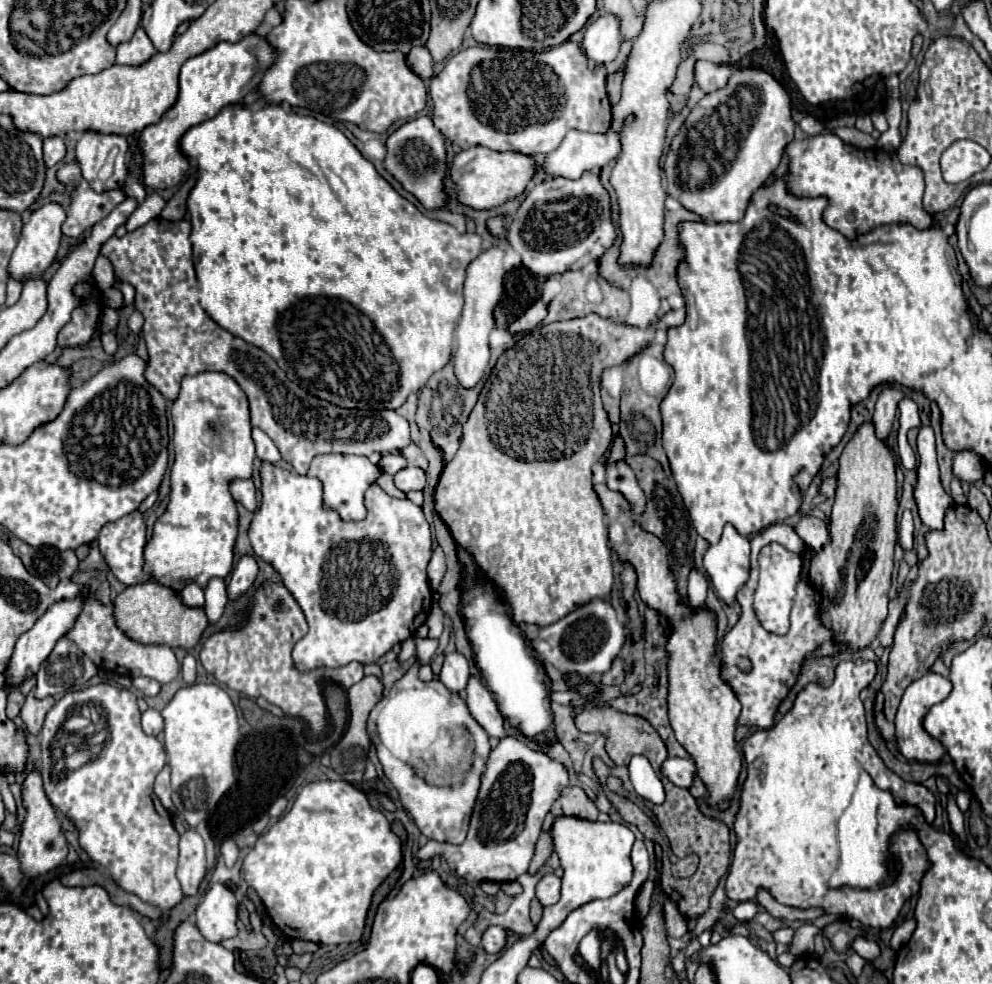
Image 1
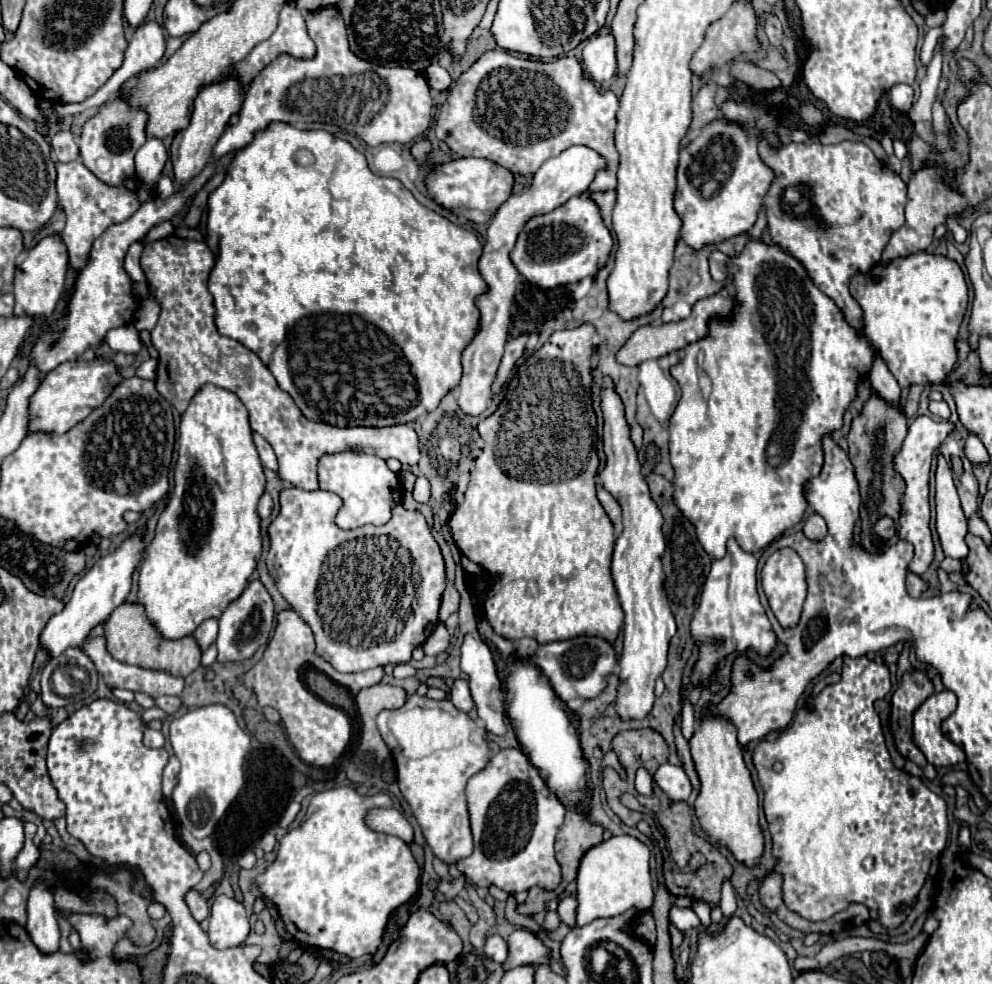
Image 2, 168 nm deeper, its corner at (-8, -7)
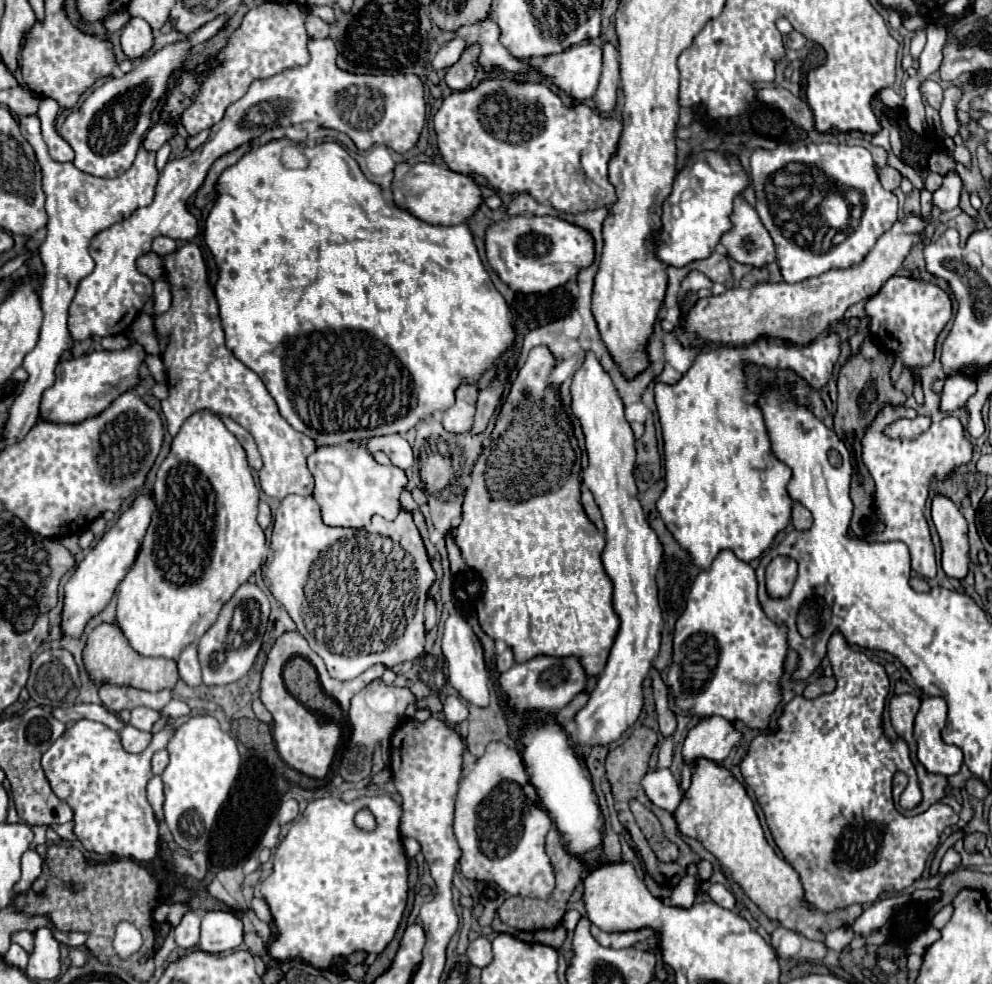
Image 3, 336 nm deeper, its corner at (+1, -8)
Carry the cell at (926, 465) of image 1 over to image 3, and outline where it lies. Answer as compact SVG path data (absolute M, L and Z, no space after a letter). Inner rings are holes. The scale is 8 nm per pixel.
M934 496L932 520L942 542L942 568L948 578L966 578L970 566L968 522L946 496Z

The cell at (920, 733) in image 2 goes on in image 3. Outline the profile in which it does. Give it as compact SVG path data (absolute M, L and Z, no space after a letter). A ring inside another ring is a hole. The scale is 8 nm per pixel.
M924 698L914 722L914 736L918 740L918 760L932 772L932 766L962 766L962 750L948 746L940 738L940 730L946 726L946 702L942 698Z

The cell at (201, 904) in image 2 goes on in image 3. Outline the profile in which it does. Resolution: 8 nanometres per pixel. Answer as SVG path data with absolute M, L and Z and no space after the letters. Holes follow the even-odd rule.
M188 912L182 922L174 928L174 940L176 946L182 950L194 950L198 948L200 938L200 916L196 912Z

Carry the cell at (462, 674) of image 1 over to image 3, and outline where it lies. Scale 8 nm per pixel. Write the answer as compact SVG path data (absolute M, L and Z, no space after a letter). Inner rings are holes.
M448 696L448 698L444 700L442 714L444 714L444 722L446 722L446 724L458 726L458 724L462 724L462 722L468 718L468 706L466 706L460 698Z

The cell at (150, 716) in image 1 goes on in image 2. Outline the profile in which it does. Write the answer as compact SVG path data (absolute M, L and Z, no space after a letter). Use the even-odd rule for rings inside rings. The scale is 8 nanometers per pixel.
M147 729L145 737L143 737L143 743L147 747L163 747L163 733L155 731L155 729Z

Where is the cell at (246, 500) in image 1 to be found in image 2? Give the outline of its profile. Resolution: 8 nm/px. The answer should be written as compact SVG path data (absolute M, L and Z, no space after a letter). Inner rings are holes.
M265 493L261 499L259 499L259 505L257 505L257 513L261 519L267 519L271 515L271 509L273 509L273 499L269 497L269 493Z

